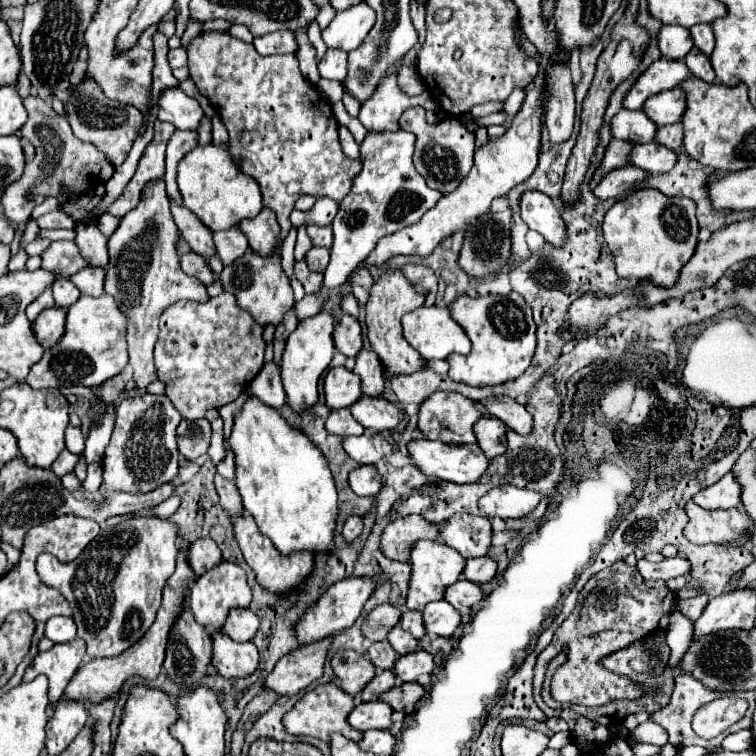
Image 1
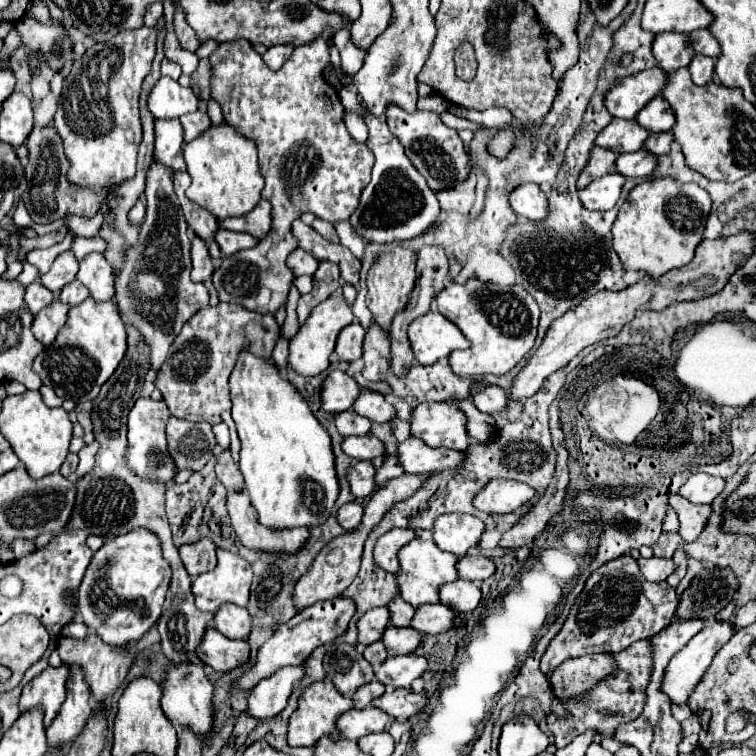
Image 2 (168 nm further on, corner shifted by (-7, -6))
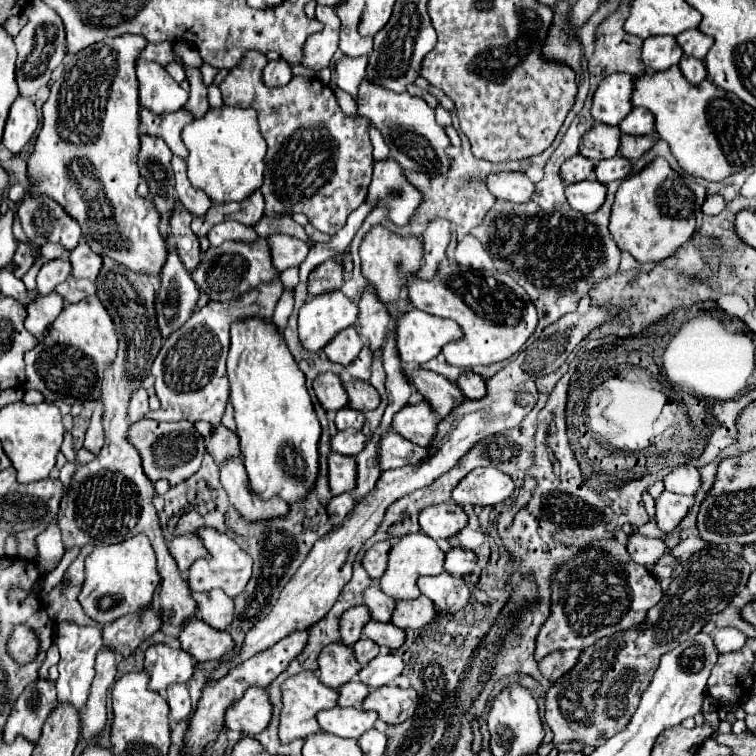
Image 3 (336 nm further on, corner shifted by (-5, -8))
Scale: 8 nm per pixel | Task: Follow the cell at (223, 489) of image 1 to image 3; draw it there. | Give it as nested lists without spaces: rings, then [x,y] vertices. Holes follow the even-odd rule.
[[[224,424],[212,426],[212,434],[210,434],[210,442],[208,442],[208,452],[212,454],[212,458],[222,464],[224,460],[238,456],[240,454],[240,446],[238,446],[238,436],[236,432],[228,430]]]

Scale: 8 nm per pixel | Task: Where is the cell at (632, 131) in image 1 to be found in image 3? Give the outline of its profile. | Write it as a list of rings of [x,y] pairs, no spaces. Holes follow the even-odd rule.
[[[594,124],[590,132],[586,132],[580,140],[578,154],[592,162],[600,162],[604,158],[612,158],[618,154],[620,144],[620,130],[618,126],[608,124]]]

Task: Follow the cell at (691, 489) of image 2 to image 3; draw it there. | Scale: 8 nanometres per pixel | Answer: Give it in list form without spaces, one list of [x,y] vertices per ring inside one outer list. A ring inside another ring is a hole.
[[[680,466],[674,472],[666,474],[664,478],[664,486],[670,492],[676,494],[686,494],[686,496],[694,496],[694,492],[700,486],[700,474],[696,468],[692,466]]]

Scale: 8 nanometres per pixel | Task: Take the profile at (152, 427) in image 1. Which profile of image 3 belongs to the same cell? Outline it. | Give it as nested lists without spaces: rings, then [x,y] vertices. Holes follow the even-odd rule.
[[[138,388],[138,390],[134,392],[134,396],[130,396],[130,404],[128,404],[130,422],[142,420],[146,412],[148,412],[148,394],[146,394],[144,388]]]

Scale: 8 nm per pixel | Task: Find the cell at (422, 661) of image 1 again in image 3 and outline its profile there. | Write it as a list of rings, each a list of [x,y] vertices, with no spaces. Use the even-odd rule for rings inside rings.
[[[378,654],[374,660],[370,660],[370,664],[366,664],[358,672],[358,678],[370,690],[374,690],[378,686],[386,686],[392,678],[402,674],[402,670],[404,670],[404,662],[402,662],[400,656],[396,656],[396,654],[386,654],[386,656]]]

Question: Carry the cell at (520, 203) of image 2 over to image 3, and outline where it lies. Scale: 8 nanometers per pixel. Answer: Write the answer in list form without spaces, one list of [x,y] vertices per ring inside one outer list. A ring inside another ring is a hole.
[[[492,172],[486,178],[488,190],[502,200],[510,202],[528,202],[534,194],[534,184],[524,172]]]

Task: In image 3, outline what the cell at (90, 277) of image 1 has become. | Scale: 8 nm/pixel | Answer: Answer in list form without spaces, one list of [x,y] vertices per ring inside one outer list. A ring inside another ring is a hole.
[[[86,242],[78,244],[78,248],[74,248],[70,252],[70,262],[72,262],[72,274],[76,278],[96,280],[100,268],[102,268],[102,258],[96,252],[92,252]]]

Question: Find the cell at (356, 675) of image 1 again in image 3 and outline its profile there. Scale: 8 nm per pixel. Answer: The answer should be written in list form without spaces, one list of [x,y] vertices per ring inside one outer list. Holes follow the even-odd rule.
[[[336,642],[322,648],[322,652],[318,654],[318,670],[322,684],[338,690],[342,684],[352,680],[352,676],[356,676],[362,666],[356,662],[352,648]]]

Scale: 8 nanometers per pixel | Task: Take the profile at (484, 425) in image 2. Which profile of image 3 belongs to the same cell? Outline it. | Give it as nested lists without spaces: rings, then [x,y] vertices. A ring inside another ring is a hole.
[[[414,368],[414,370],[406,372],[406,378],[410,378],[410,384],[414,386],[414,390],[418,394],[422,394],[422,398],[430,404],[430,408],[434,408],[434,412],[440,418],[444,418],[458,404],[464,402],[464,396],[456,388],[456,384],[452,384],[450,380],[446,380],[444,376],[432,372],[432,370]]]

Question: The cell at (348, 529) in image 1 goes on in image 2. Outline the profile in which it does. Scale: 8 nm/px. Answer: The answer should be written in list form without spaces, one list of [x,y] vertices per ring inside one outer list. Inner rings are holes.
[[[348,502],[338,510],[338,524],[346,532],[352,532],[352,530],[356,530],[356,526],[360,526],[362,514],[364,514],[364,508],[358,502]]]

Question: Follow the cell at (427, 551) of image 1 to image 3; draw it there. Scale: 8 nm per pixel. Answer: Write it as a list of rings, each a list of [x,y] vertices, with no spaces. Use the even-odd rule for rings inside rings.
[[[424,532],[406,534],[406,536],[400,536],[388,552],[388,566],[384,576],[380,578],[380,588],[386,596],[394,600],[412,600],[420,596],[420,590],[416,586],[420,576],[432,576],[442,572],[444,572],[444,552],[438,548],[438,544]]]

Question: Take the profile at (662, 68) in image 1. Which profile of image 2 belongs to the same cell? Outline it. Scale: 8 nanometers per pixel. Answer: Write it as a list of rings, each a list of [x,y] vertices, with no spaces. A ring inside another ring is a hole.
[[[658,66],[624,78],[606,94],[606,108],[616,118],[632,120],[660,90],[664,90],[664,82],[668,82],[668,72]]]

